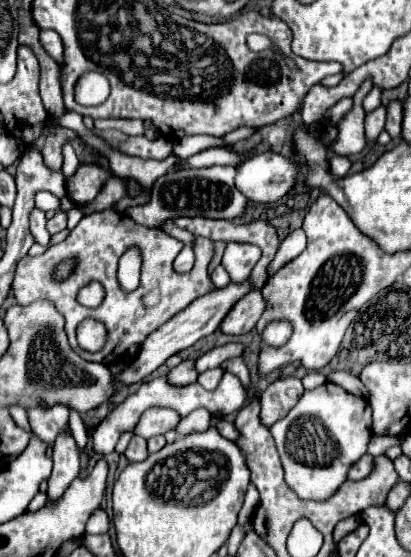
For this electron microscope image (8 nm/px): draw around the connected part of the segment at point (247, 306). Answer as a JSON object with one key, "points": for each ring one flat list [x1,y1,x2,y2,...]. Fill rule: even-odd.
{"points":[[250,290,244,294,236,306,230,308,224,322,220,324,220,330,228,336,240,336,254,330,258,318,264,312,264,296,258,290]]}

